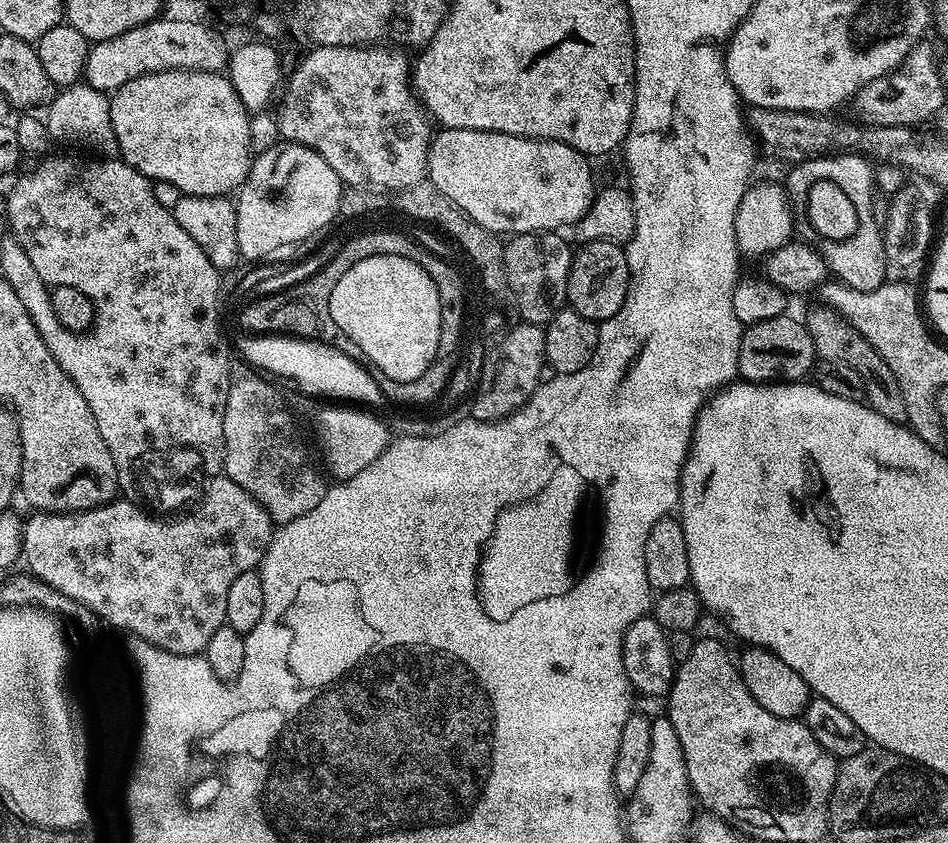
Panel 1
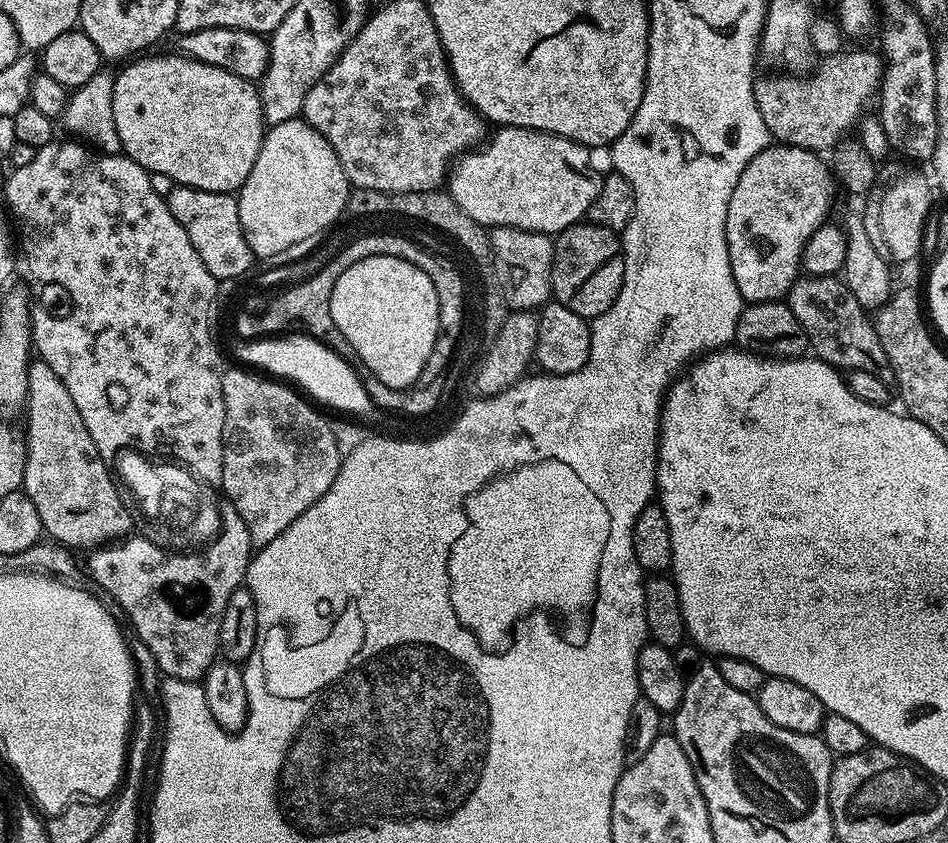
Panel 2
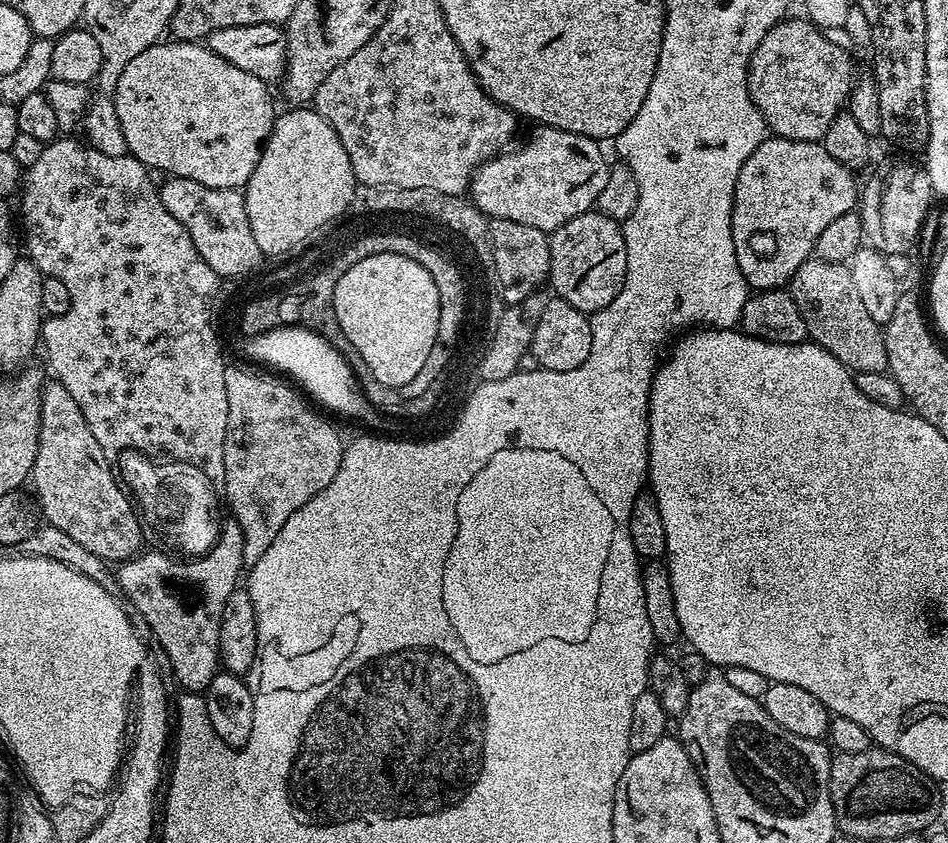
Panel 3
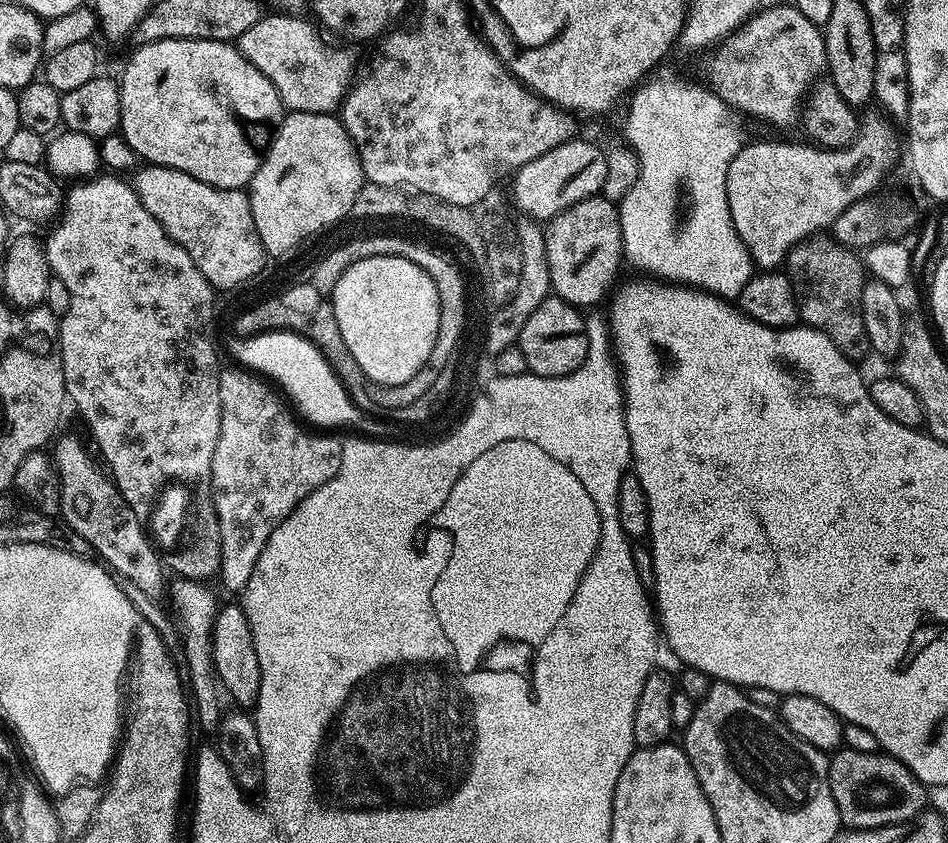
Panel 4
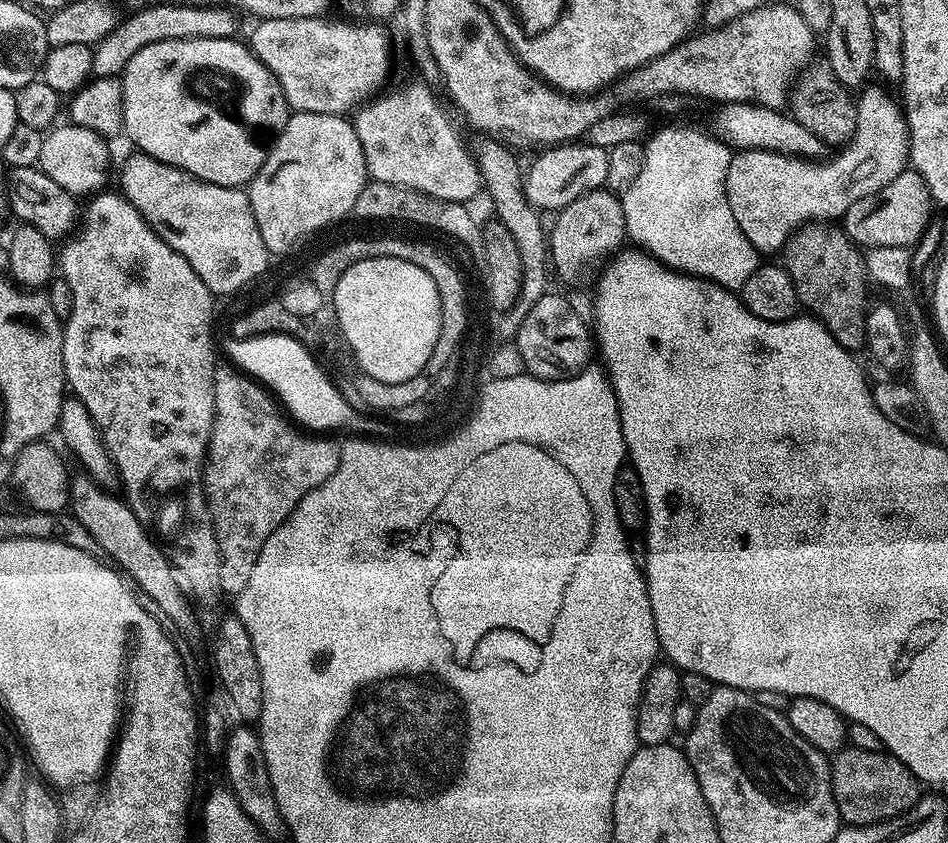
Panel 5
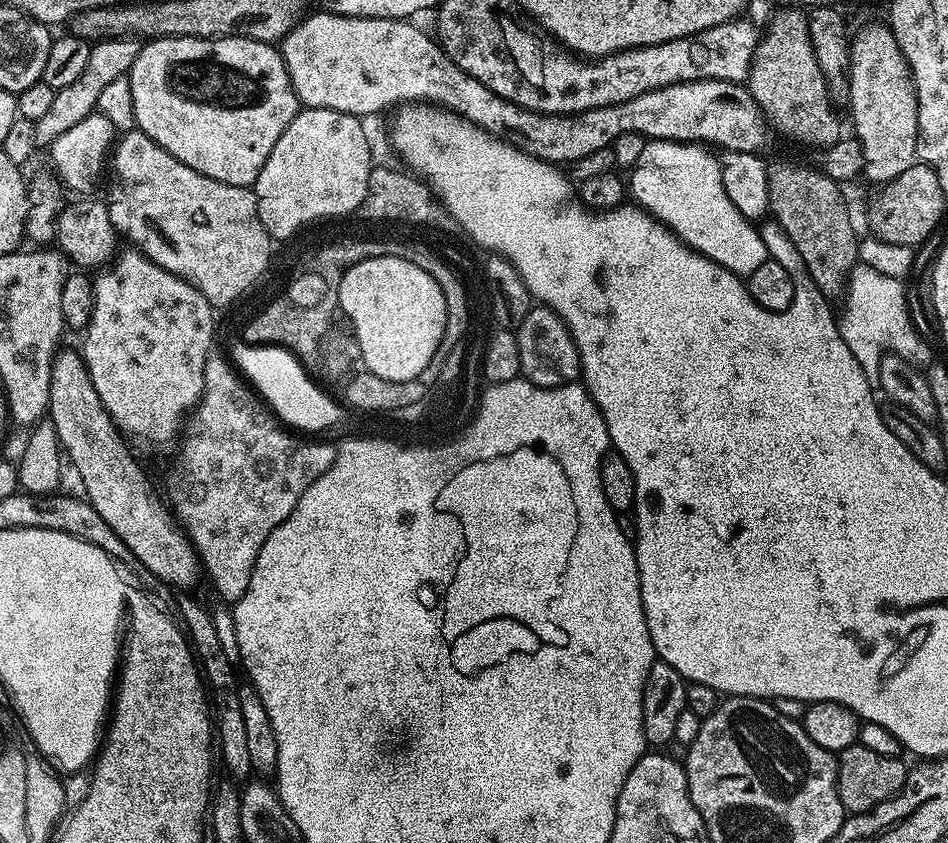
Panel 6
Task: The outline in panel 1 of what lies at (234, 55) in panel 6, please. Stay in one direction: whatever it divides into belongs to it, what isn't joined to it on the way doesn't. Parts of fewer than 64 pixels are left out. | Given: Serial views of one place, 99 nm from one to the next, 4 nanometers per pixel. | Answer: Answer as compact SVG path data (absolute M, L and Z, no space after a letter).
M155 72L149 76L134 78L130 82L126 82L122 87L116 89L111 97L111 102L112 125L114 126L114 134L118 138L119 155L125 164L137 168L149 180L153 182L161 180L164 184L173 184L178 190L177 193L186 196L228 196L235 193L247 178L248 169L252 167L254 159L251 148L250 113L244 107L244 103L240 101L240 96L236 93L236 88L227 75L219 72Z

